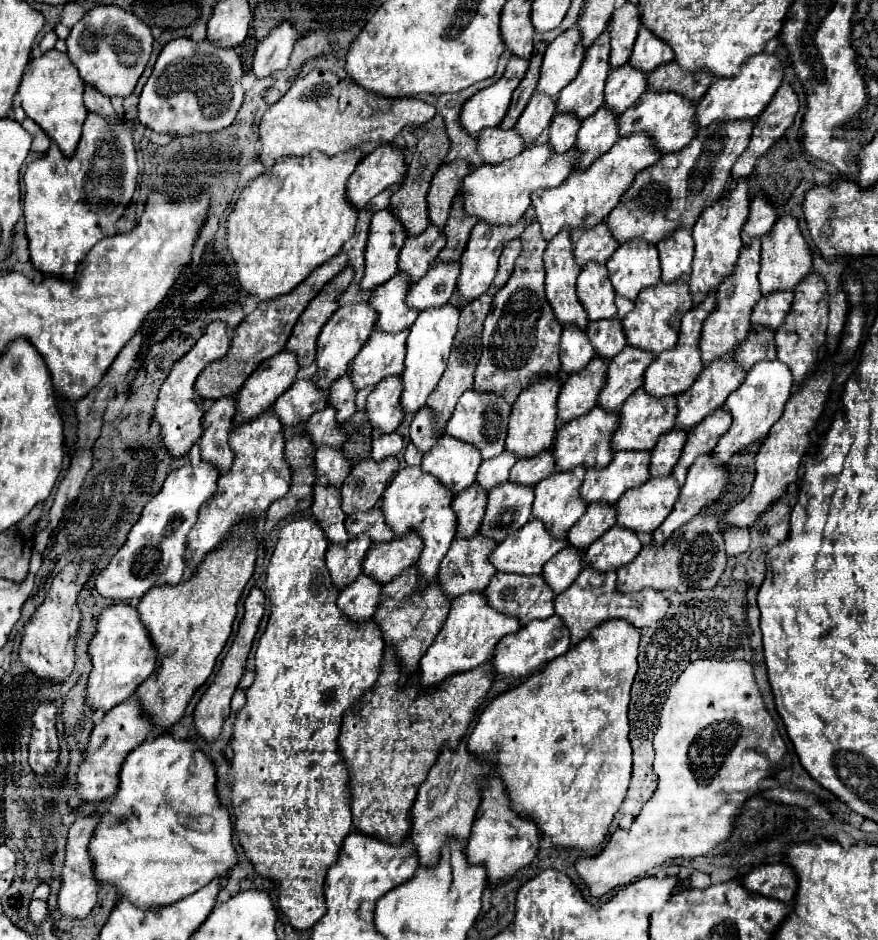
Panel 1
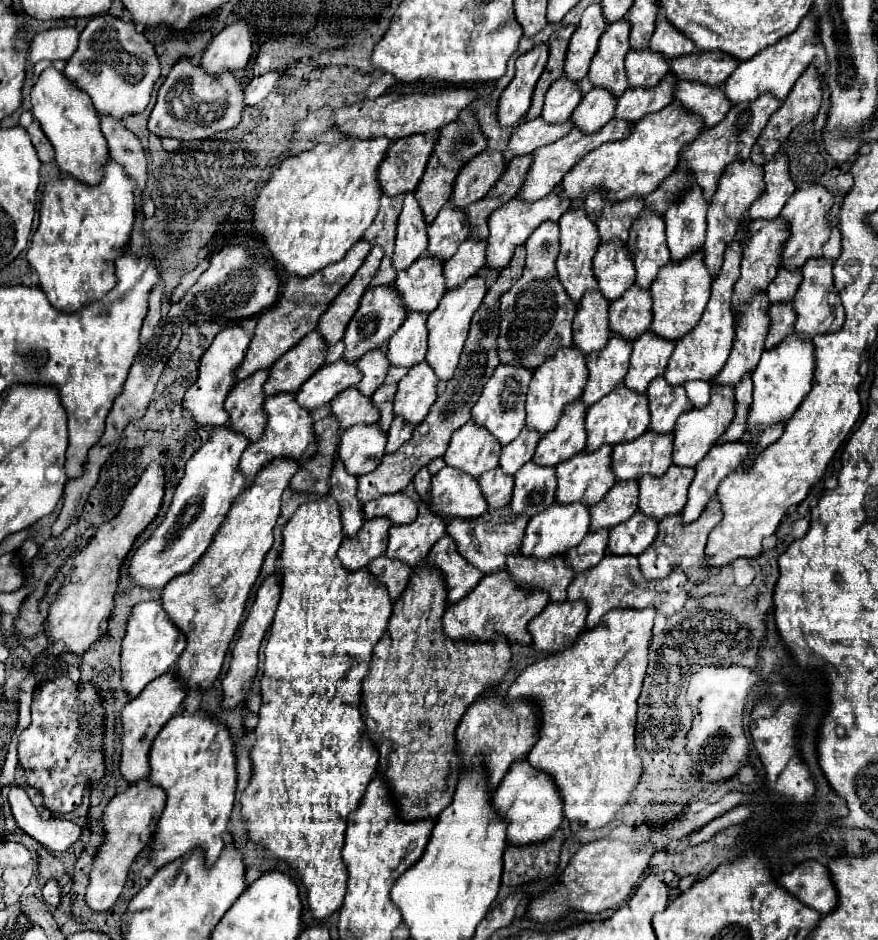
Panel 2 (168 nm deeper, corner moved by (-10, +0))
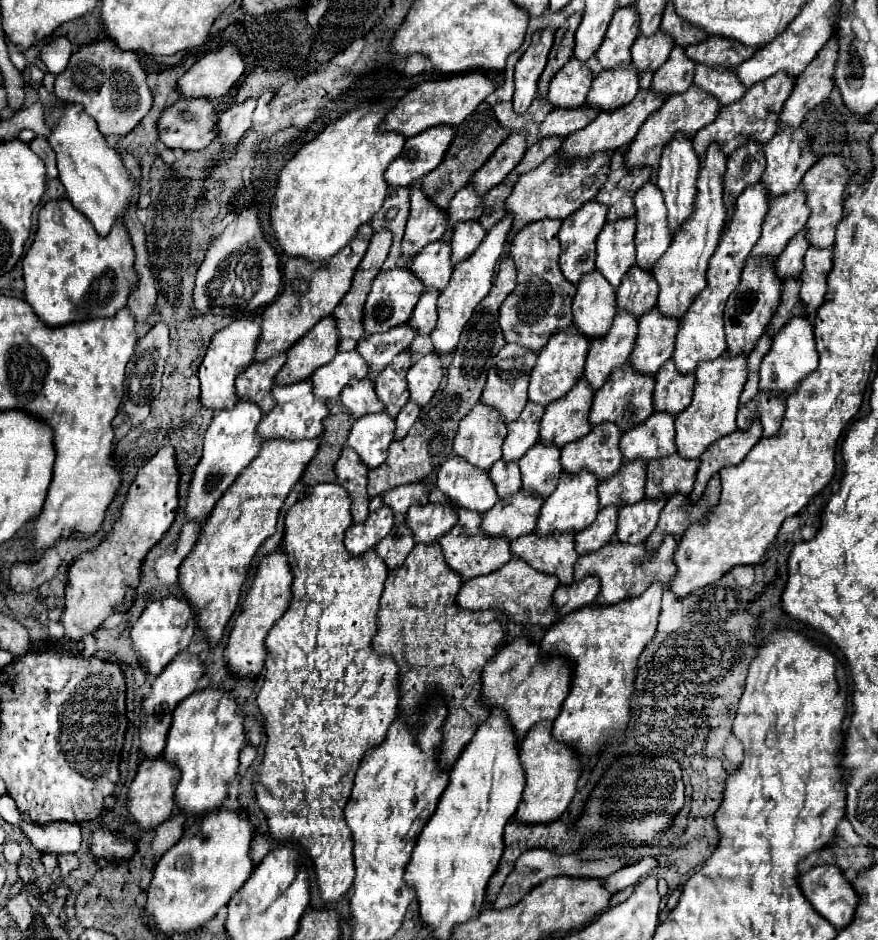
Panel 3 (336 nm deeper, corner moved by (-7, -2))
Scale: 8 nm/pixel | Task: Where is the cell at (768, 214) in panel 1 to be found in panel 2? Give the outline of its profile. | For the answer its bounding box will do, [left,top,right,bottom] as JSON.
[748,152,796,220]

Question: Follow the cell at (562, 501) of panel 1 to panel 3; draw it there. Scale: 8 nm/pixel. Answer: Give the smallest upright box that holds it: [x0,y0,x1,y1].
[561,424,623,480]

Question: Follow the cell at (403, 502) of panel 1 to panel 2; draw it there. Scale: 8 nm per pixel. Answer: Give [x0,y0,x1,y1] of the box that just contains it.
[420,466,486,522]

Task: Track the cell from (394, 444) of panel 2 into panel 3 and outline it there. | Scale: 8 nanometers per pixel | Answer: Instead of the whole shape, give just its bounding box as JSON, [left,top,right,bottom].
[395,400,421,440]

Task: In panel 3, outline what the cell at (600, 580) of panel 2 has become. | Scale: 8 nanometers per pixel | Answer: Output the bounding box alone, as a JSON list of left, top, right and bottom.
[575,536,677,604]

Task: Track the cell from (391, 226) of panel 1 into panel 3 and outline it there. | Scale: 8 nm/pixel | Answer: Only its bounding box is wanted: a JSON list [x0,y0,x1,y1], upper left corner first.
[403,184,447,256]

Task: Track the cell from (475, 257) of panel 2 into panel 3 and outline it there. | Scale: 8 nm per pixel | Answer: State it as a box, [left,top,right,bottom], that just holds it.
[451,220,485,264]

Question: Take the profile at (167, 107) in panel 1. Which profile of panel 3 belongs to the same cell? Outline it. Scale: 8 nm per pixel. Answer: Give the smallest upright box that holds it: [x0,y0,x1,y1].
[159,100,217,150]

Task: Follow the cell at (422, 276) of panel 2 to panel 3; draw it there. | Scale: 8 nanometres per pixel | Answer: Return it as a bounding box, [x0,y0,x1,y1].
[411,240,453,290]

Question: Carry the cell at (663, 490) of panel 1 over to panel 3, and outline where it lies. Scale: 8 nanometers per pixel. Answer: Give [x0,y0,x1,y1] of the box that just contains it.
[647,452,699,498]

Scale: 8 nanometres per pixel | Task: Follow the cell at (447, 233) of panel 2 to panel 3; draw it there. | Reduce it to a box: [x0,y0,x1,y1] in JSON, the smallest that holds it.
[443,184,483,240]

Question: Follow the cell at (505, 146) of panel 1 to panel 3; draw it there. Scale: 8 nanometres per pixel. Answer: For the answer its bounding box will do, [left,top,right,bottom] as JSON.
[539,104,599,136]

